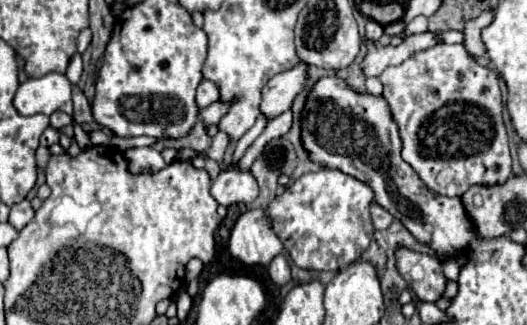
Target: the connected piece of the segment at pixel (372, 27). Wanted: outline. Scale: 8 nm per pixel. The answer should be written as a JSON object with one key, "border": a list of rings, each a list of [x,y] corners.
{"border":[[[368,19],[368,23],[366,23],[366,37],[368,37],[372,43],[376,43],[382,35],[384,35],[384,27],[382,27],[380,23],[376,23],[374,19]]]}

